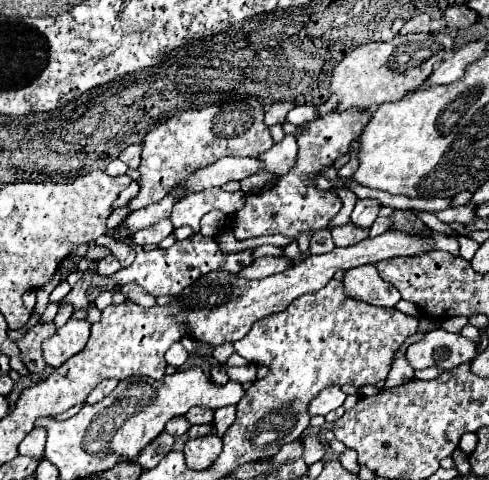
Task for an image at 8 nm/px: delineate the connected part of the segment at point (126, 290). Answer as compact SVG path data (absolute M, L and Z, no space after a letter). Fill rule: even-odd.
M125 284L125 286L121 286L121 292L129 298L129 300L133 300L133 302L137 302L139 306L155 306L155 298L153 296L149 296L139 284Z

